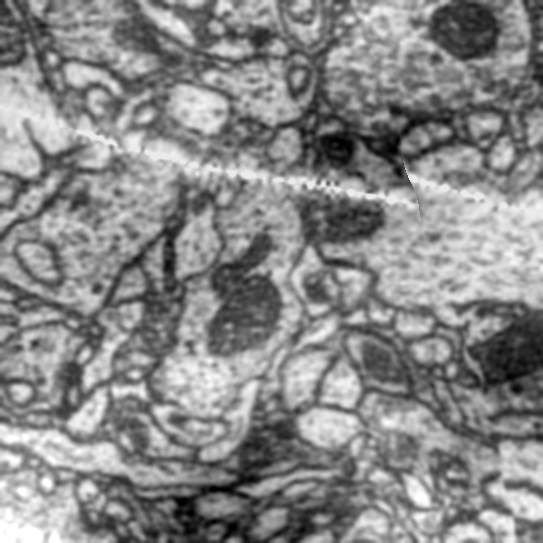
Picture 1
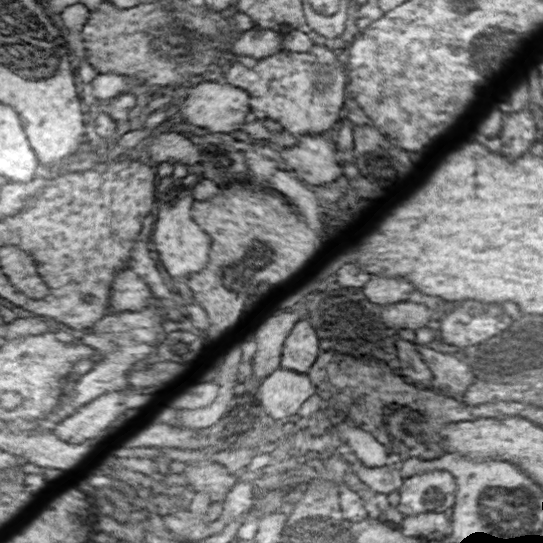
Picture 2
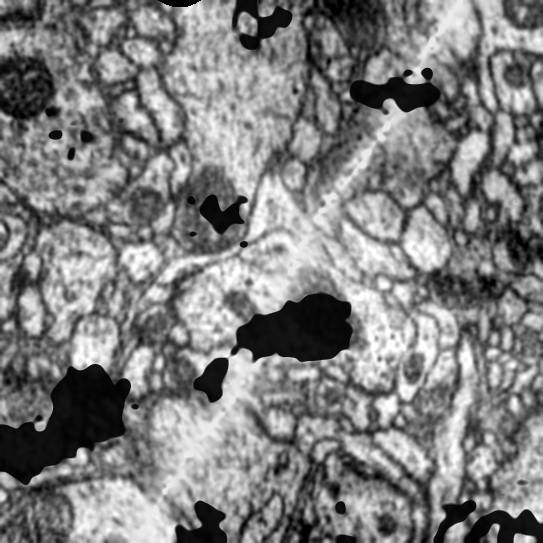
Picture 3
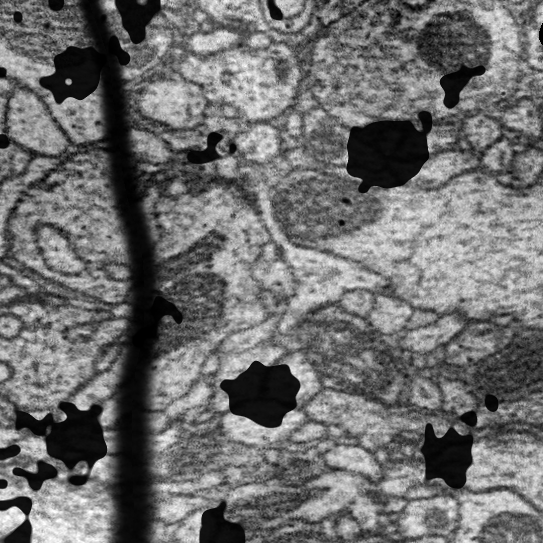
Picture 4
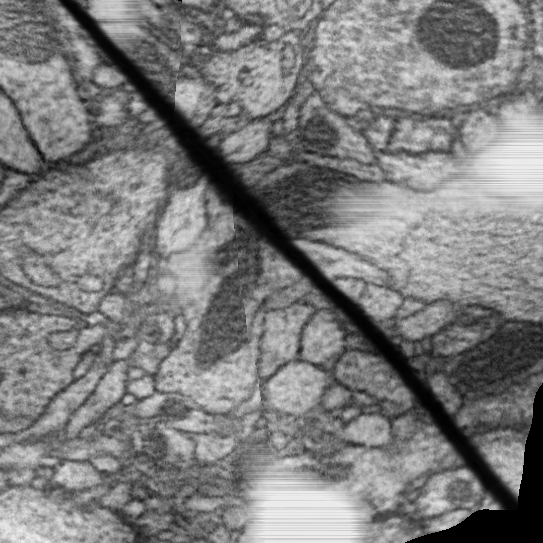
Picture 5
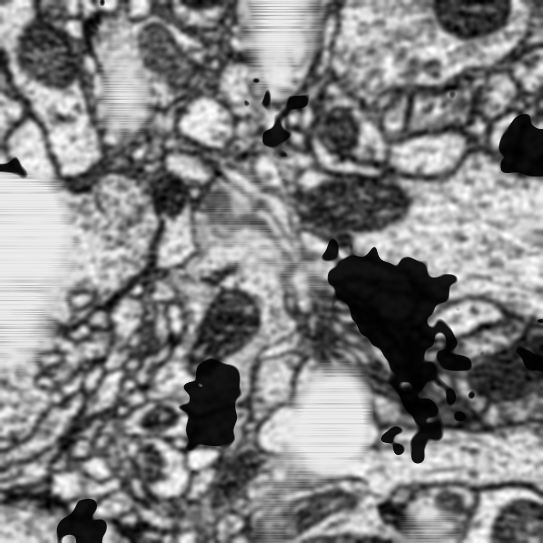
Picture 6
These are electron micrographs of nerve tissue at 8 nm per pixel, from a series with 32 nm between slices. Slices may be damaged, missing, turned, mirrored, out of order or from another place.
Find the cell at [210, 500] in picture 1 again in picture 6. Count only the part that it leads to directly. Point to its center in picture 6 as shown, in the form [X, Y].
[229, 526]

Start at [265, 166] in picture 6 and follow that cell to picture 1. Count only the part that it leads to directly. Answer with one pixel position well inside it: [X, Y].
[288, 148]

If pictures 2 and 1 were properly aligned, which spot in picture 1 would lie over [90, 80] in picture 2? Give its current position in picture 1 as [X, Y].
[56, 67]

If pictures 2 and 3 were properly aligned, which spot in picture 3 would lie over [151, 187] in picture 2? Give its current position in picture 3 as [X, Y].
[174, 398]

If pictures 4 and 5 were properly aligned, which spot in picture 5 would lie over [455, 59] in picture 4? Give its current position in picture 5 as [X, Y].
[460, 46]

